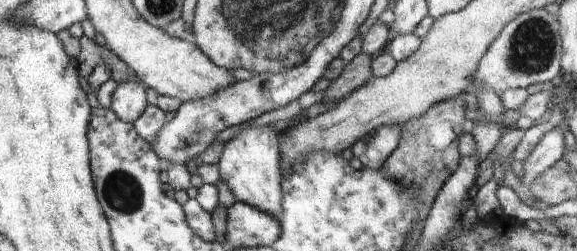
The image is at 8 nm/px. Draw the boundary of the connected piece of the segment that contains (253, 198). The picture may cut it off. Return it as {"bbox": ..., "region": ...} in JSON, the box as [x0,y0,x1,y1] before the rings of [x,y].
{"bbox":[217,125,283,221],"region":[[[270,125],[250,127],[230,141],[224,143],[221,158],[217,163],[220,180],[234,194],[236,200],[266,212],[280,221],[283,211],[281,201],[281,153],[279,150],[280,135]]]}

